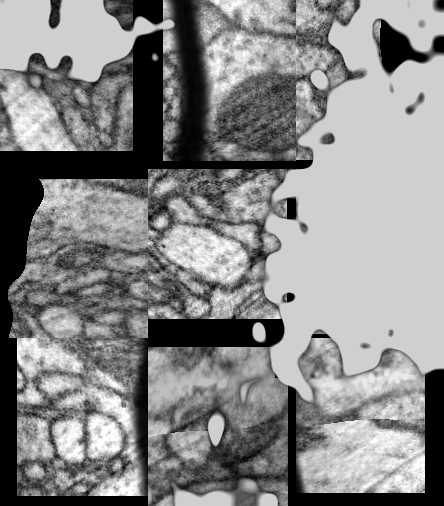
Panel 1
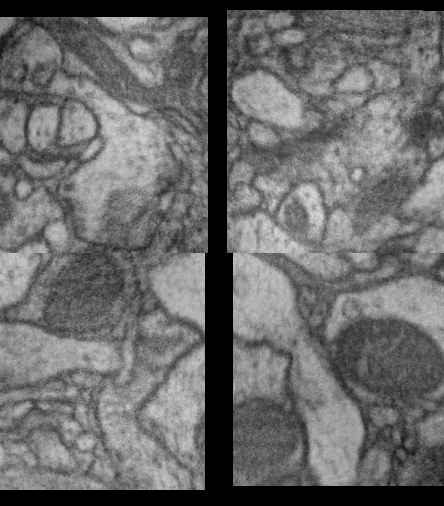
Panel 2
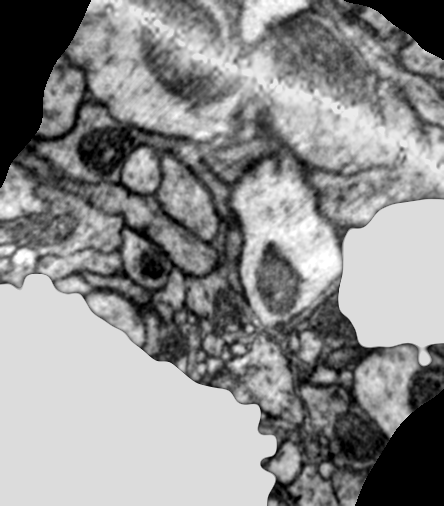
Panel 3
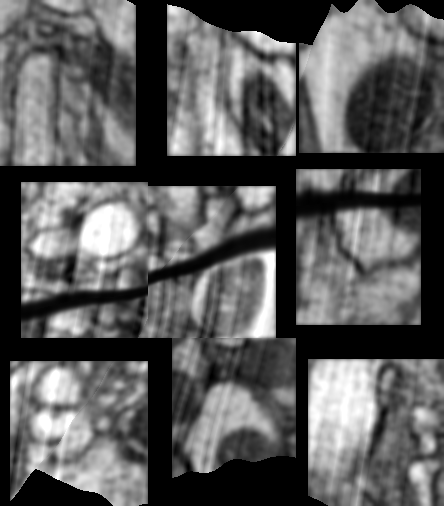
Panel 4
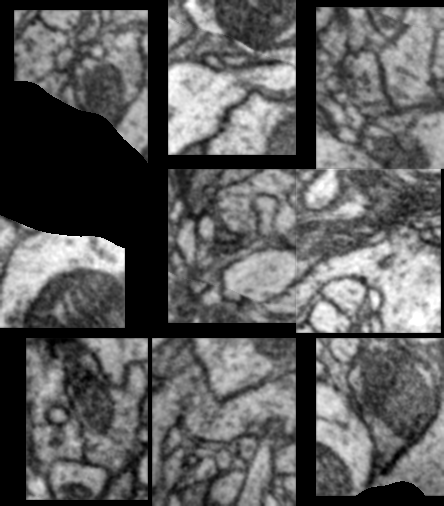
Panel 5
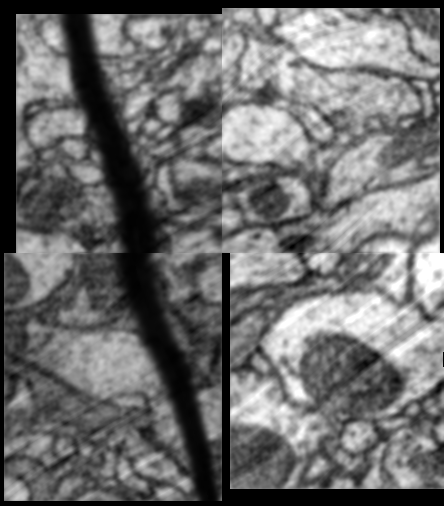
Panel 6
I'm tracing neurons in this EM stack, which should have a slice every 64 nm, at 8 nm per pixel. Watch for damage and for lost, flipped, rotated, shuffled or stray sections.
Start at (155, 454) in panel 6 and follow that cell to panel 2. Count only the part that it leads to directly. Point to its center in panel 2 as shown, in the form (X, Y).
(103, 470)

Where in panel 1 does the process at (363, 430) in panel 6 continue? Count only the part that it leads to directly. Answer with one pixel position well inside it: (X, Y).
(78, 127)

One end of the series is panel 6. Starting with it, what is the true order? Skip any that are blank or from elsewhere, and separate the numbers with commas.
6, 4, 3, 1, 5, 2

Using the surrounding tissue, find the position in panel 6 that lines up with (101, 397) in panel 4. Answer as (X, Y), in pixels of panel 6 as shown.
(84, 146)

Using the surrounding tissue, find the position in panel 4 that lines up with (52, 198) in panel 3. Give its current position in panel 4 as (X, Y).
(188, 73)

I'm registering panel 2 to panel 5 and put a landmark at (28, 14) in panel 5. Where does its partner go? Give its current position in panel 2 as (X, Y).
(31, 98)

